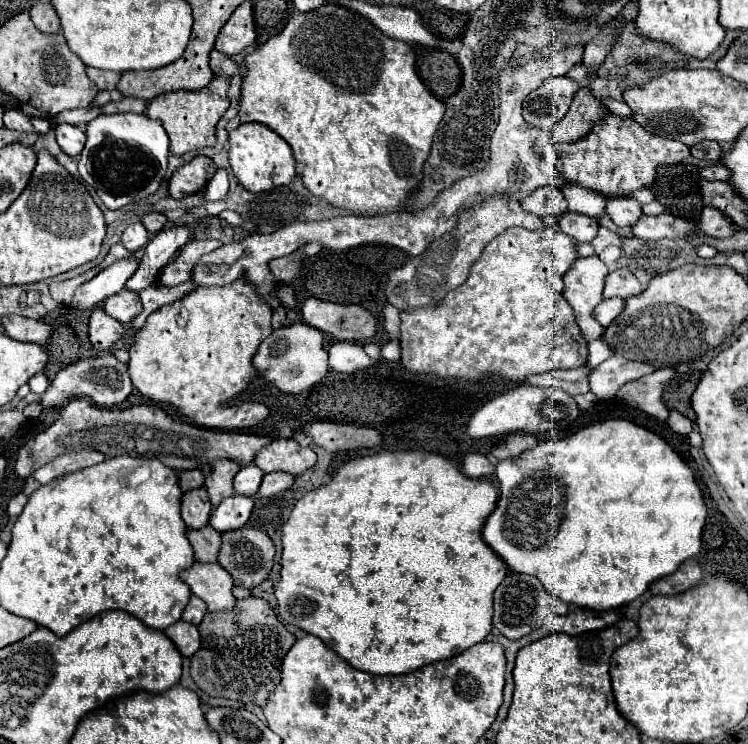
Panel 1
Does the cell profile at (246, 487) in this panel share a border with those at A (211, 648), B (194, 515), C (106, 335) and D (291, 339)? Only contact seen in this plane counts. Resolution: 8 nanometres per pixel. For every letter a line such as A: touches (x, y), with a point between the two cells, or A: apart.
A: apart
B: apart
C: apart
D: apart

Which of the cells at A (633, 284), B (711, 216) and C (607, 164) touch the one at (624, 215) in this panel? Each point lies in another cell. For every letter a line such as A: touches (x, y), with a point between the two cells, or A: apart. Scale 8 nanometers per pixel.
A: apart
B: apart
C: touches (619, 196)

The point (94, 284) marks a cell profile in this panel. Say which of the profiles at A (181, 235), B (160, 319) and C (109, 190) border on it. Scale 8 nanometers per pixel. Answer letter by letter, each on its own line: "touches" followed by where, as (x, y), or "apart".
A: touches (134, 272)
B: apart
C: apart

